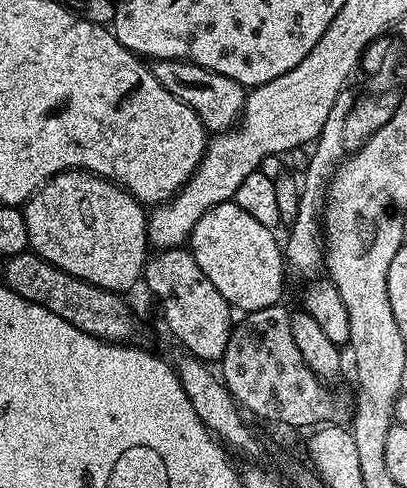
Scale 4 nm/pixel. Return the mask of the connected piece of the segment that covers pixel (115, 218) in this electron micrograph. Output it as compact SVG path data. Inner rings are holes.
M84 169L57 173L43 188L30 195L23 206L23 212L29 249L59 270L120 295L125 293L124 289L129 289L136 281L138 284L142 280L145 262L151 253L147 209L126 189L114 185L110 178L86 173Z

